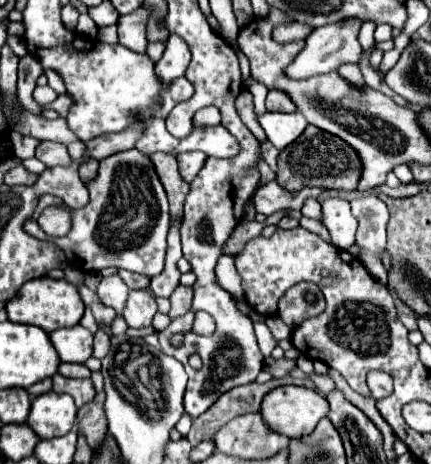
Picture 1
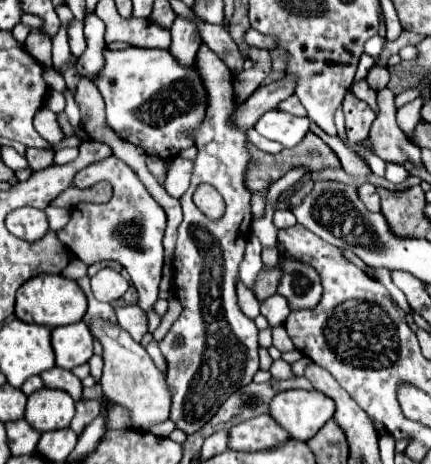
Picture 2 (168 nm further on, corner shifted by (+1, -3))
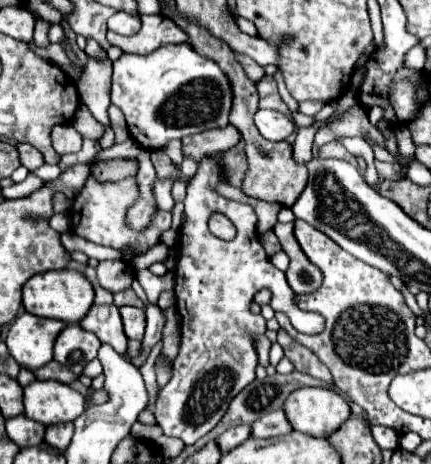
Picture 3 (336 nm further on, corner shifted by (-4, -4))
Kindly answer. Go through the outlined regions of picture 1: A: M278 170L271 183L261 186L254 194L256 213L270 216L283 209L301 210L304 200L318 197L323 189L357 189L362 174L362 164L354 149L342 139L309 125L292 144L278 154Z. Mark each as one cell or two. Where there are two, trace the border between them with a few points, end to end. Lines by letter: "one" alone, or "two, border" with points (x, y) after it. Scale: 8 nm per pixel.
A: two, border (275, 178), (282, 187), (293, 193), (307, 186), (316, 186), (322, 189)

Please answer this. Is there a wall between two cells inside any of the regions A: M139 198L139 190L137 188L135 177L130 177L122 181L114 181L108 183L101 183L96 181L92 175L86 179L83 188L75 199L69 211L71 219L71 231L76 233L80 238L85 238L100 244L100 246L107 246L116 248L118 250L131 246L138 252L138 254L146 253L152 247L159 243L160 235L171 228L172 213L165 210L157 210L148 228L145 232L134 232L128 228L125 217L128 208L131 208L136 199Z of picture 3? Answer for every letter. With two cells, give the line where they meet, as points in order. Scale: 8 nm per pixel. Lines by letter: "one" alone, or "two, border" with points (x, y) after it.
A: one

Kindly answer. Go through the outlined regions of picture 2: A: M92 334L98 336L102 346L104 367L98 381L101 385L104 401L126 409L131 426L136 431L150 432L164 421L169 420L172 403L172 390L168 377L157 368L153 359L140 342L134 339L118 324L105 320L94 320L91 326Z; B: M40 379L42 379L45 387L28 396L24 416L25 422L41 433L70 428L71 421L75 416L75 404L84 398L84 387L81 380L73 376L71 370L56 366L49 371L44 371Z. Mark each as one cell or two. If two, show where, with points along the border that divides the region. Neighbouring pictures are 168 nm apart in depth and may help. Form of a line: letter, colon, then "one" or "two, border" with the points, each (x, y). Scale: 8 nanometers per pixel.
A: one
B: two, border (45, 387), (64, 390), (75, 402)

